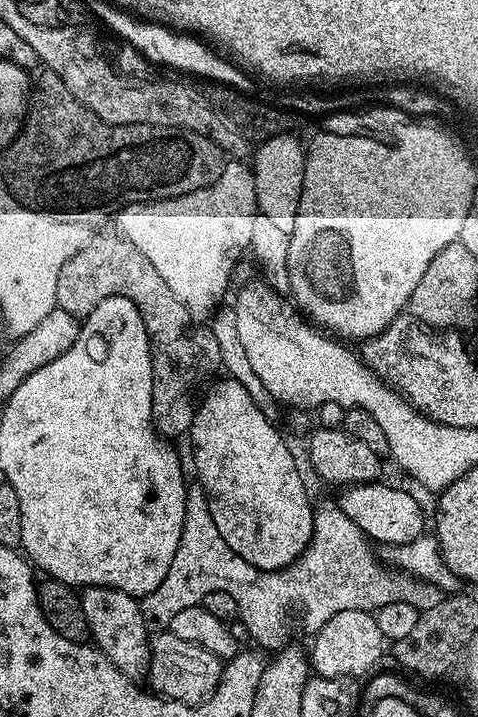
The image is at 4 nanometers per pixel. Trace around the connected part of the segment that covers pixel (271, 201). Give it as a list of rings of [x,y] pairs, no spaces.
[[[280,133],[266,141],[259,143],[259,148],[252,165],[252,173],[255,184],[255,198],[257,213],[269,219],[275,227],[283,233],[289,234],[294,228],[297,218],[298,202],[301,200],[302,178],[305,177],[305,147],[296,140],[296,136],[289,133]]]

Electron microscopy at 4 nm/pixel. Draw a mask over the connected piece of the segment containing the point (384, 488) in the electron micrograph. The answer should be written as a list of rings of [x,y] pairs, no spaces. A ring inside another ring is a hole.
[[[384,483],[353,484],[345,487],[341,491],[344,493],[338,497],[342,514],[346,514],[346,518],[350,518],[350,522],[354,522],[354,526],[358,526],[358,530],[362,530],[369,541],[377,545],[409,544],[425,535],[423,506],[406,489]]]

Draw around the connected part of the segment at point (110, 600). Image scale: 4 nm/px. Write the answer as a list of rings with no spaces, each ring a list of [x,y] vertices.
[[[102,586],[83,589],[79,593],[79,598],[82,614],[86,614],[91,643],[99,651],[104,652],[106,658],[110,658],[110,662],[114,662],[114,666],[118,666],[118,670],[122,670],[122,674],[126,674],[134,682],[143,681],[148,674],[148,659],[152,656],[152,645],[150,643],[150,629],[145,624],[144,615],[140,609],[140,600],[125,592],[119,592],[113,588],[103,588]]]

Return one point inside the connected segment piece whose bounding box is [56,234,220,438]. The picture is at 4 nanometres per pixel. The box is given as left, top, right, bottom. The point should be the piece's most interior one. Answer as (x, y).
(183, 355)

